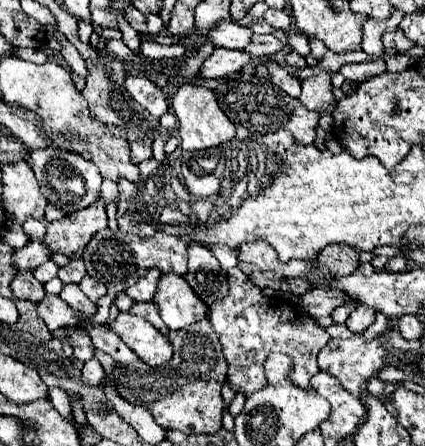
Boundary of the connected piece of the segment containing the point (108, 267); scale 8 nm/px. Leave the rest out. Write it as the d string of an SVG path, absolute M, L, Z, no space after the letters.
M107 228L107 232L95 234L91 242L85 246L83 262L87 266L87 274L97 282L103 282L107 286L107 294L113 298L115 294L133 286L143 274L149 272L149 268L159 268L163 274L169 272L185 274L187 246L189 242L185 236L167 236L163 232L157 232L151 238L141 238L137 234L129 234L119 228L117 230Z

